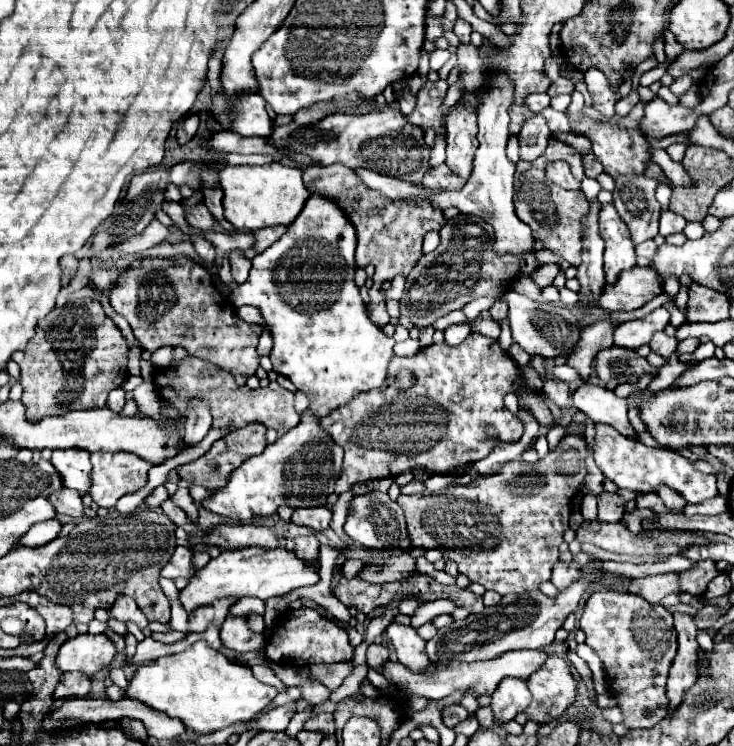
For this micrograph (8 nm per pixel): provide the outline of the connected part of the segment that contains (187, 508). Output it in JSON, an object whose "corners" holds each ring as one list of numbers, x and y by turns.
{"corners":[[178,487,176,493,172,496,172,500,176,500,176,504,188,514,188,518,190,518,192,522,198,520,198,506,194,504,194,500,190,498,190,494,186,488]]}

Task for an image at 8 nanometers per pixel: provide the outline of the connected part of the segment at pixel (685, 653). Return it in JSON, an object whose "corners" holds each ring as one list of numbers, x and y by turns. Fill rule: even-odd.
{"corners":[[674,614,674,626,678,632,678,652,674,658,674,664,670,668,670,678,668,678,668,690,670,694,670,710,682,702,682,694,698,680,696,664,698,664,698,642,696,642,696,624,692,616,688,614]]}

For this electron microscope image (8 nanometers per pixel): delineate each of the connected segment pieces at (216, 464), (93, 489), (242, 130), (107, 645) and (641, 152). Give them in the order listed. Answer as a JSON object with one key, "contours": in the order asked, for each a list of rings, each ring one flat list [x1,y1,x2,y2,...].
{"contours":[[[254,422,250,426,244,426,244,428,238,428,238,430,232,430,232,434,228,434,226,438,214,442,214,446,210,448,210,452,206,452,204,456,200,456,198,460,190,462,190,464,182,464,176,468,178,476,182,480,186,480,188,484,198,484,198,486,204,486,208,490,216,490,216,488,222,488,232,470,236,470,244,460,248,460,250,456,254,454,260,454,262,450,266,448,266,426]],[[92,454,92,474,90,474,90,488,88,494,100,508,112,508,124,494,132,494,146,486,148,470,152,468,150,462,142,462,136,454]],[[246,94,234,98,230,114,218,118,230,130,242,136,272,136,274,124,266,112,266,102,260,94]],[[80,634,60,646,56,664,62,666,62,670,78,670,94,676,98,670,110,666,114,656,116,646,106,634]],[[574,92,572,94,572,104,568,108,570,110,570,114,568,114,570,124,572,124,572,128,582,130,584,136,590,136,590,140,592,140,592,152,602,162,604,172,608,172,612,178,618,178,618,176,624,176,624,174,628,174,628,176,640,176,640,174,644,174,644,170,652,164,652,158,650,158,650,144,640,134,640,130,638,128,624,130,624,128,610,126,610,124,598,124,592,118,578,120,578,114,580,114,582,108,584,108,584,98,582,98,580,92]]]}

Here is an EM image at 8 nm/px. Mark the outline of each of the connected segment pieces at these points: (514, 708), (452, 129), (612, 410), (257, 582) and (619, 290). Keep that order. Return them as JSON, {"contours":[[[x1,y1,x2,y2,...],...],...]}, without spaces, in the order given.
{"contours":[[[504,678,496,692,492,694,492,712,494,712,494,724,504,726,506,722,514,720,516,714,524,712,530,704,530,692,526,690,526,682,518,678]],[[466,104,450,108,450,114,446,116,446,130,448,130,446,164,454,174,468,180,472,172,472,158,478,148,476,114,470,112]],[[584,382,574,394,572,394,574,406,582,410,586,416,590,416,594,422,610,424,626,438,638,440,634,428,628,420,628,402,626,398,616,396,612,390,594,386,590,382]],[[248,546,242,550,226,550,218,558,212,558,206,568,202,568,196,578,188,582,188,586,180,592,180,600,186,608,186,612,192,612,200,604,210,604,218,598,244,598,244,596,256,596,256,598,272,598,272,596,284,596,294,588,300,586,312,586,320,580,318,576,318,560,304,560,298,558,294,552,284,548,266,550,260,546]],[[652,268,626,270,620,274,614,286,606,284,606,290,598,298,598,306,602,310,638,310,652,298,664,294,662,278]]]}

